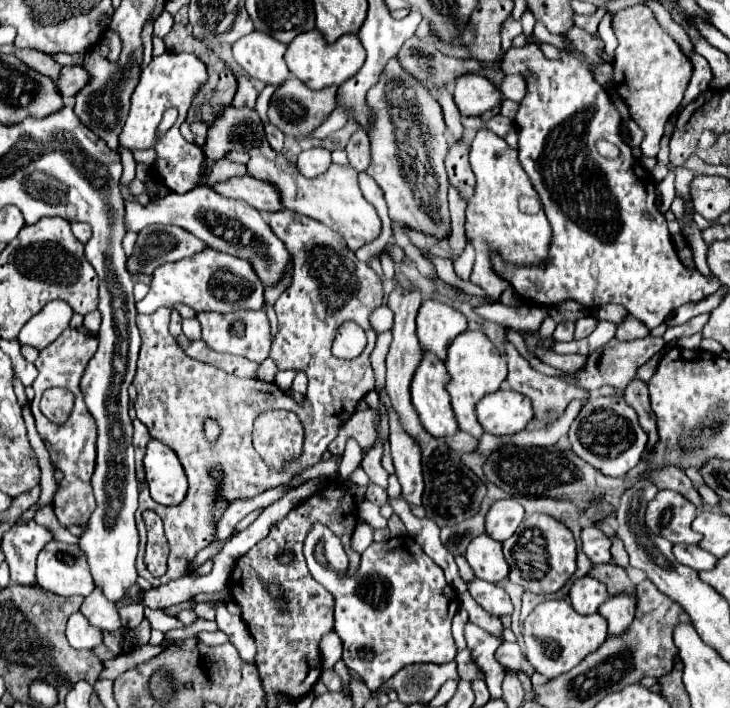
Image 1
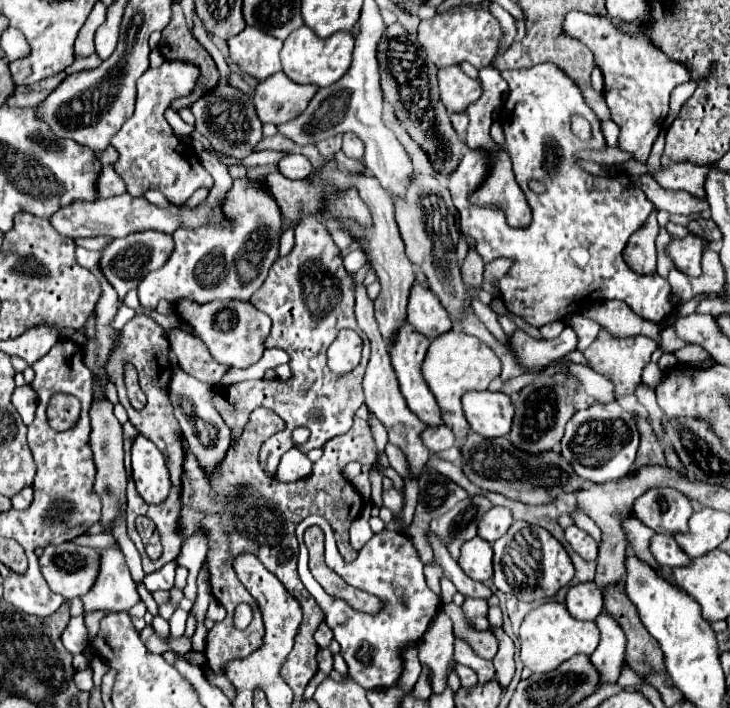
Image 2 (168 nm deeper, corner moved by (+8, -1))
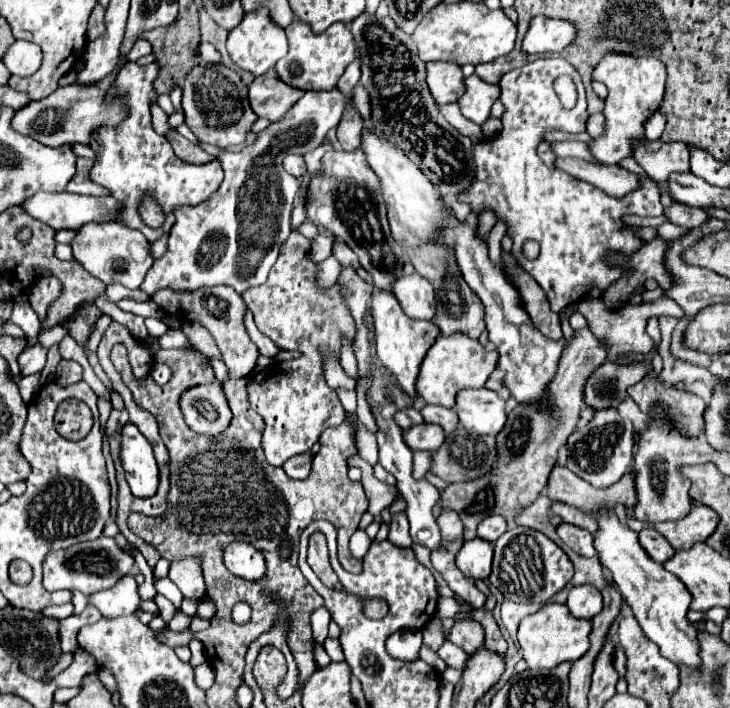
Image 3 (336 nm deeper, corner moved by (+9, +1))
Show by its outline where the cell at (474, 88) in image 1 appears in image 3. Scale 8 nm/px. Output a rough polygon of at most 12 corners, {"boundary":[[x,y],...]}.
{"boundary":[[427,63],[427,87],[437,105],[463,93],[455,63]]}

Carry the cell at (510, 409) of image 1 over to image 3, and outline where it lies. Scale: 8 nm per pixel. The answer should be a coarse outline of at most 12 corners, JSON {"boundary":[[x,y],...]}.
{"boundary":[[485,387],[461,389],[459,423],[497,435],[507,421],[505,399]]}

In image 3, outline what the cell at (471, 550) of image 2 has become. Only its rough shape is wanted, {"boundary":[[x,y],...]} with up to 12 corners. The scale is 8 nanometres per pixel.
{"boundary":[[463,543],[457,567],[467,577],[487,579],[493,543]]}

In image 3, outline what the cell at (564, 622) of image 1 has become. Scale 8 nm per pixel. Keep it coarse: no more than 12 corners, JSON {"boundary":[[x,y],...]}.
{"boundary":[[547,603],[519,623],[531,669],[577,661],[589,649],[591,621]]}

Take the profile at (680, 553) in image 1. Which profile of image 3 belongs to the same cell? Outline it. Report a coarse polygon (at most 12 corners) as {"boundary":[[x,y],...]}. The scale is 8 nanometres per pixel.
{"boundary":[[653,527],[639,533],[639,543],[657,563],[675,549]]}

